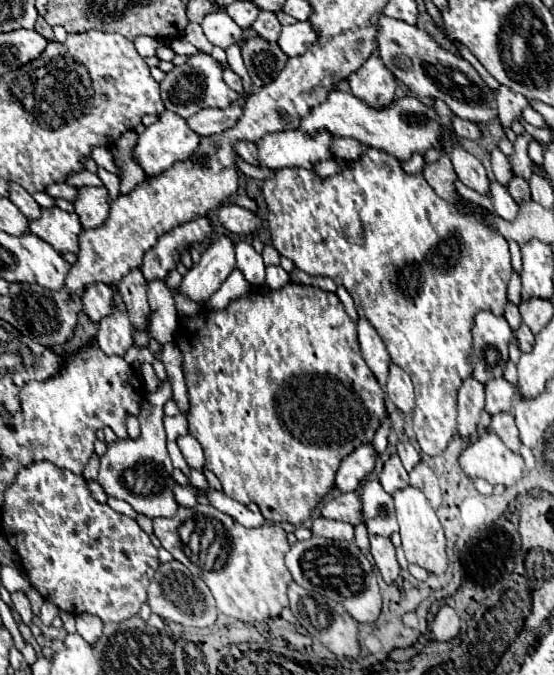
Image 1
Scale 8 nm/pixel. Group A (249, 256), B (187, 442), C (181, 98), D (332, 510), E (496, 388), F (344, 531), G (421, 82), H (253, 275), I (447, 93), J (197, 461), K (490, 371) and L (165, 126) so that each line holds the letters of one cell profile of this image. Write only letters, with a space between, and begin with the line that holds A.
A H
B J
C
D
E
F
G I
K
L

